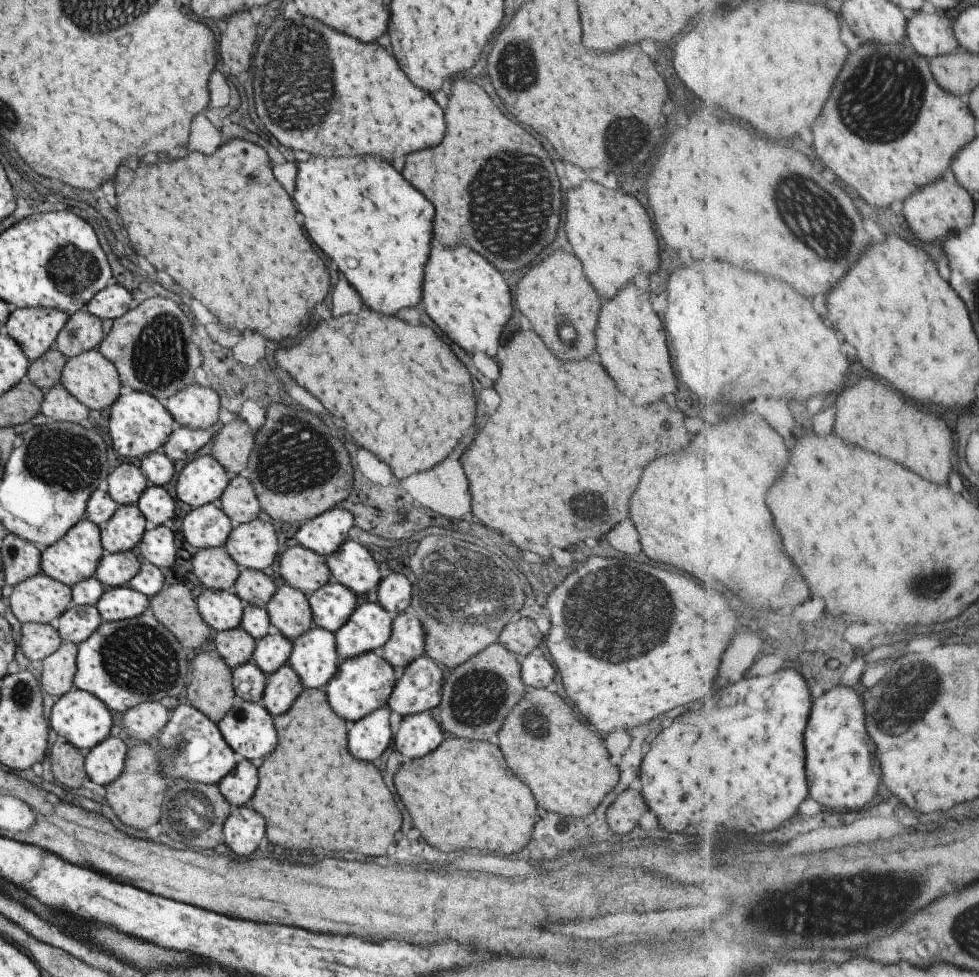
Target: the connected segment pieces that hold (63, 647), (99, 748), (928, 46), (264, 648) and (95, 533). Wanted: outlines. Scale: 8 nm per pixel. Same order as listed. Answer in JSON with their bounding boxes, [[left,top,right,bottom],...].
[[41,642,77,700],[84,737,127,786],[908,11,961,59],[252,630,292,675],[41,520,106,586]]

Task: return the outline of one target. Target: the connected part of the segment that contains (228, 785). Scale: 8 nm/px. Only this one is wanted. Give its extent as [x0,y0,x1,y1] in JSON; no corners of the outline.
[218,759,258,806]

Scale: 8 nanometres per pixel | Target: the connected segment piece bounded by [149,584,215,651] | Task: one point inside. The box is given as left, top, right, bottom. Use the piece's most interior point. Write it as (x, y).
(174, 607)

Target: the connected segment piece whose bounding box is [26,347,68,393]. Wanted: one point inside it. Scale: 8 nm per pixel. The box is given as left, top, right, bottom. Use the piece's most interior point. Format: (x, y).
(45, 372)

